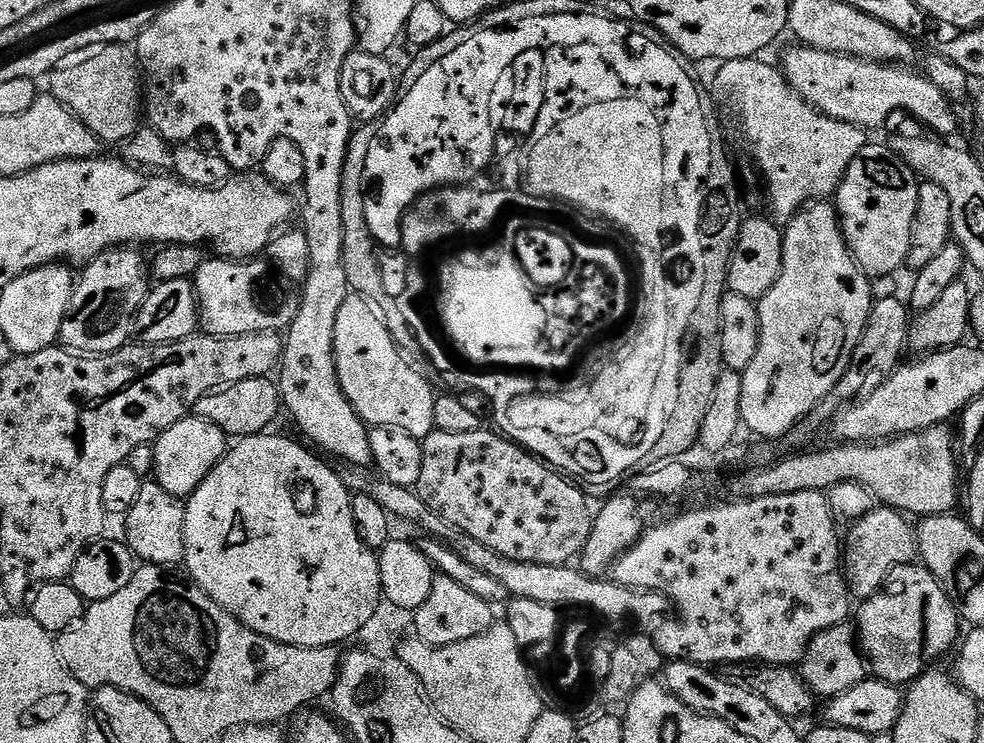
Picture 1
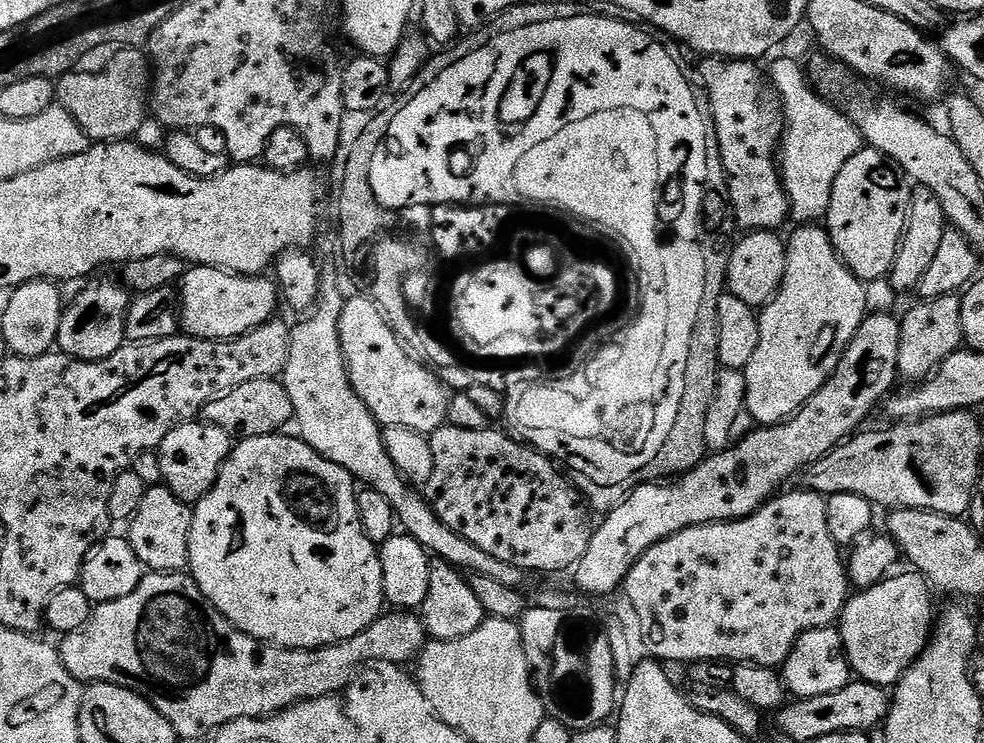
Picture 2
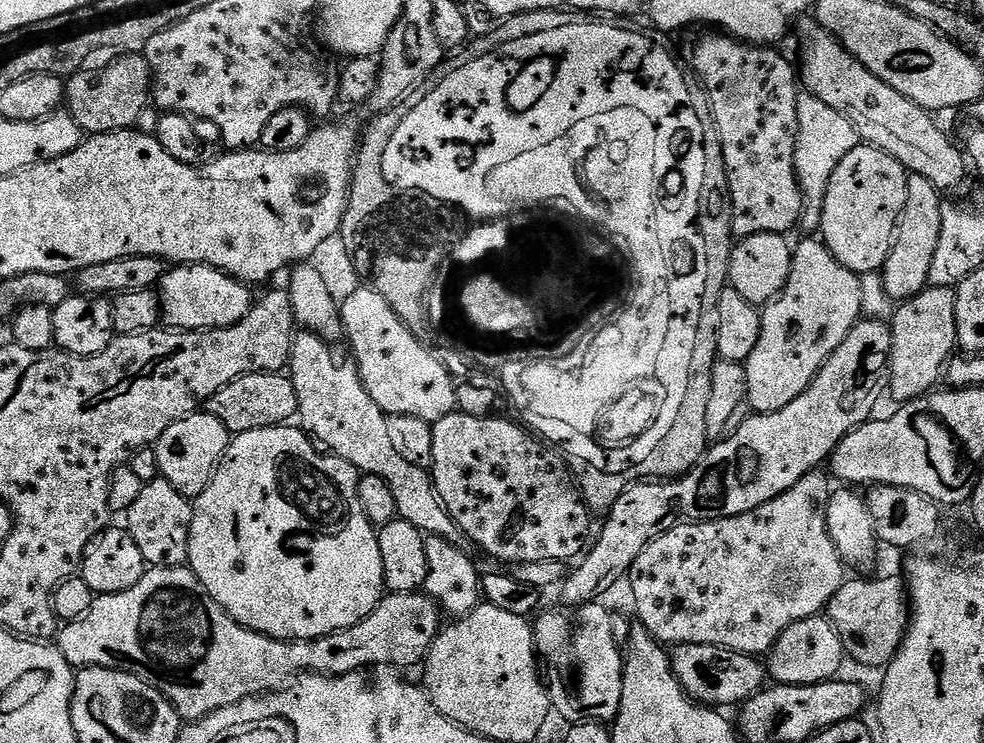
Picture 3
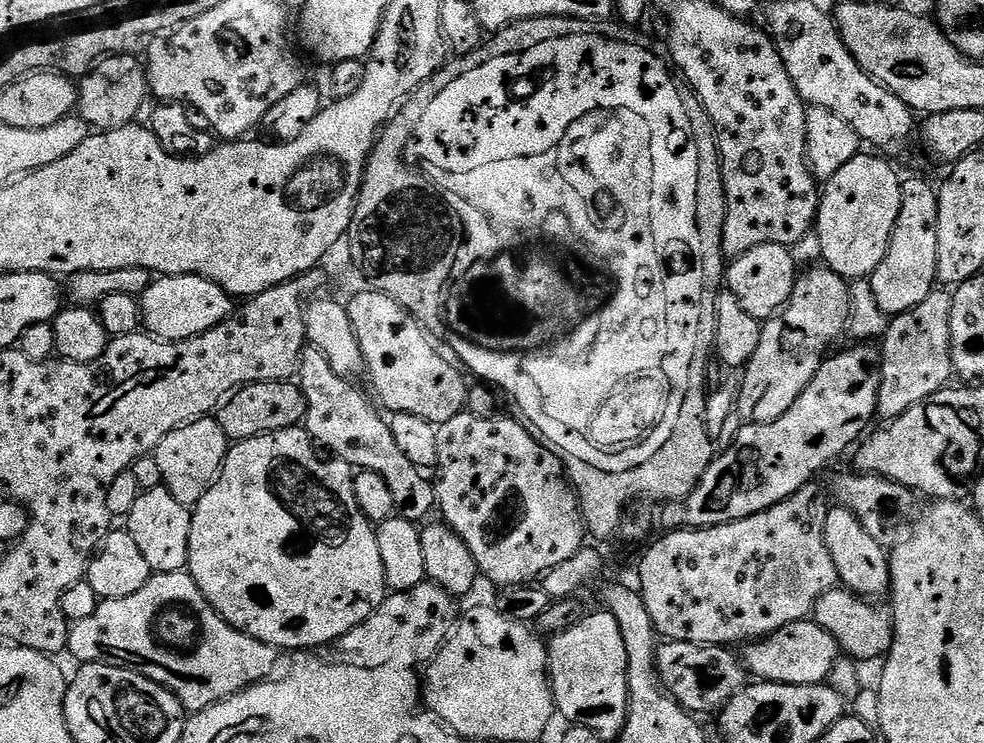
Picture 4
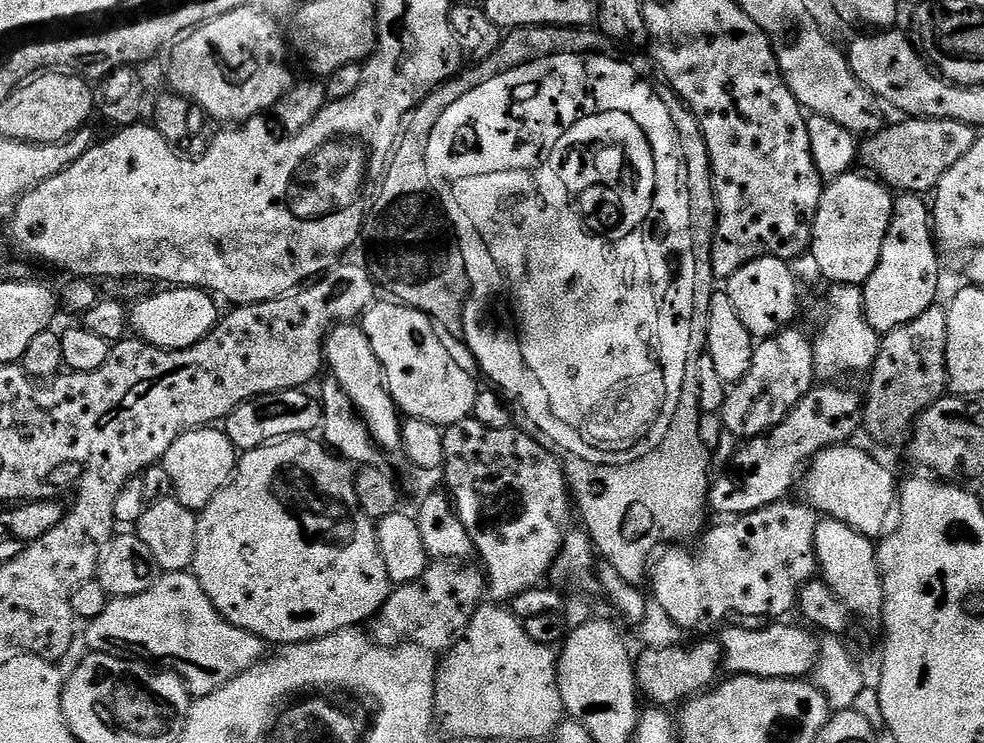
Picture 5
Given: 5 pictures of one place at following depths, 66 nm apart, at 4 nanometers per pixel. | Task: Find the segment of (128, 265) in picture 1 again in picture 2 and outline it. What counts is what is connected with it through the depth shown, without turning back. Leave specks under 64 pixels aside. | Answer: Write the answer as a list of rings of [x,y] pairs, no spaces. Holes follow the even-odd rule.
[[[93,279],[89,288],[84,288],[64,309],[64,317],[60,320],[58,326],[58,338],[56,339],[56,348],[66,356],[73,356],[79,360],[105,360],[123,348],[126,343],[124,327],[128,317],[128,305],[130,303],[130,292],[123,283],[115,284],[112,280]]]

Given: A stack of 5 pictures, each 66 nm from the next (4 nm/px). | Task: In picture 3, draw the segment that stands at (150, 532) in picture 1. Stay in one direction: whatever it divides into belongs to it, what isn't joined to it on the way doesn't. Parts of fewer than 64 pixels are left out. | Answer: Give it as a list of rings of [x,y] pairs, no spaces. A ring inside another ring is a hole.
[[[153,478],[141,487],[134,506],[126,514],[126,530],[132,535],[134,542],[138,542],[138,550],[142,550],[145,565],[153,569],[171,569],[187,565],[193,511],[193,501],[178,494],[168,480]]]

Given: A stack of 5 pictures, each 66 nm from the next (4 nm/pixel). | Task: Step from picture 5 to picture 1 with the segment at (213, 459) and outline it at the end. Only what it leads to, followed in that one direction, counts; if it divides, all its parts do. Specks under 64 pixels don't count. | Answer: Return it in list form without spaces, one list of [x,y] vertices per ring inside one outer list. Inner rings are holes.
[[[189,414],[183,420],[174,422],[170,430],[166,430],[154,441],[156,462],[154,465],[155,483],[162,486],[162,490],[170,490],[170,494],[187,498],[202,486],[202,482],[212,473],[214,466],[224,457],[230,447],[229,437],[214,422],[203,420],[201,416]]]

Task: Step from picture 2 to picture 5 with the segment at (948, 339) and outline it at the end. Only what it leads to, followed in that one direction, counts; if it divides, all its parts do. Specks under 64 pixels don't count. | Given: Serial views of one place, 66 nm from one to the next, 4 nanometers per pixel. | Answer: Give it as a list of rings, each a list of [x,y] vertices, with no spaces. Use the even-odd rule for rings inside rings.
[[[939,303],[930,307],[918,318],[883,333],[876,360],[872,363],[867,394],[862,400],[862,428],[876,440],[892,440],[913,427],[914,421],[925,408],[945,395],[946,389],[940,385],[940,368],[946,366],[946,311]]]

